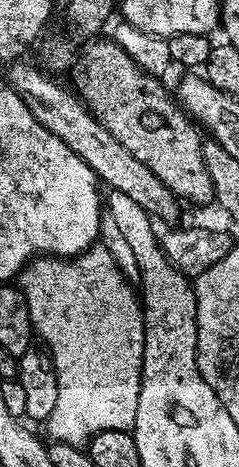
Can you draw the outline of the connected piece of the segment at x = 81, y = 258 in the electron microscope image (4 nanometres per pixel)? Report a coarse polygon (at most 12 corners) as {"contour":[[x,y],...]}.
{"contour":[[105,247],[17,285],[57,372],[45,429],[131,430],[143,307]]}

